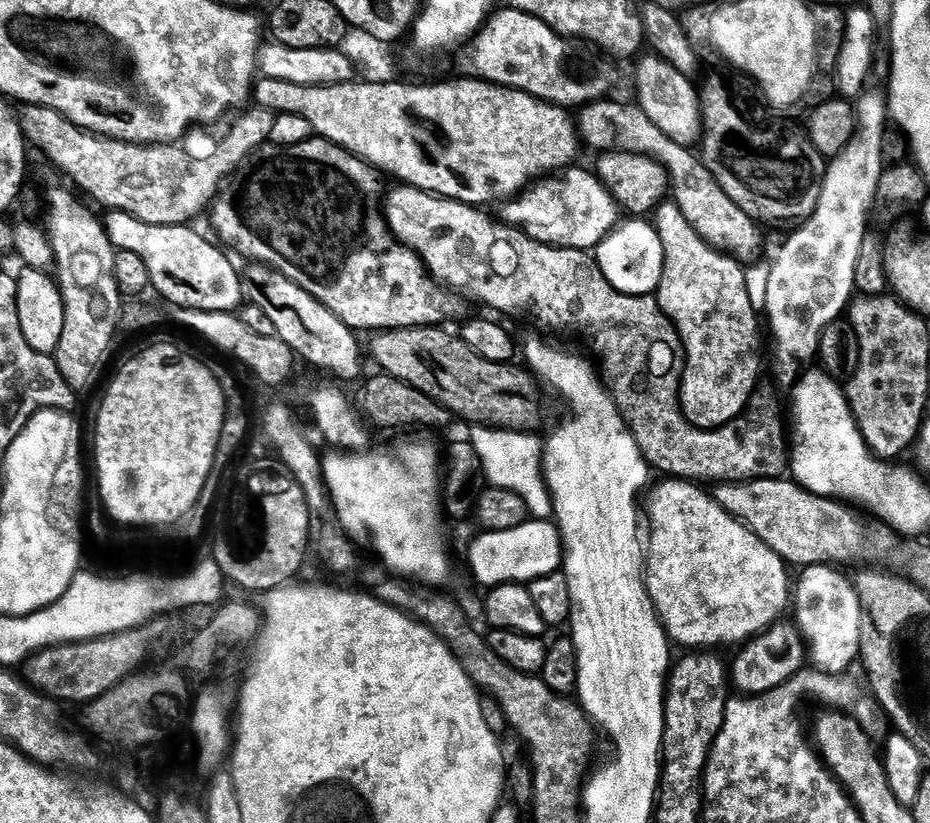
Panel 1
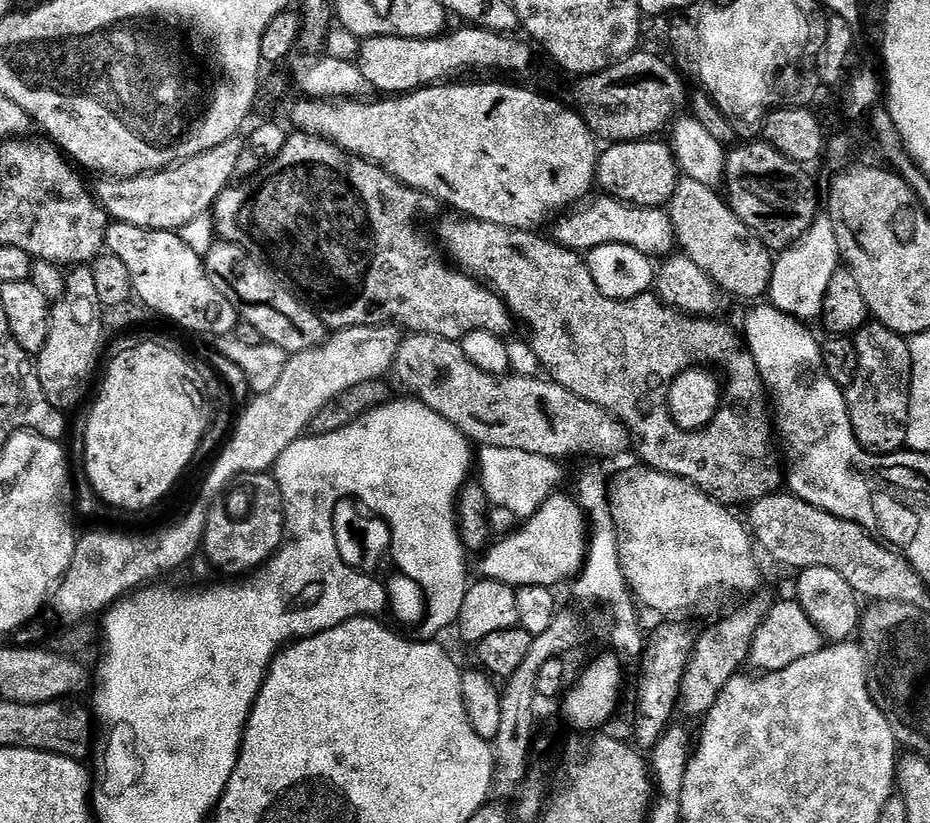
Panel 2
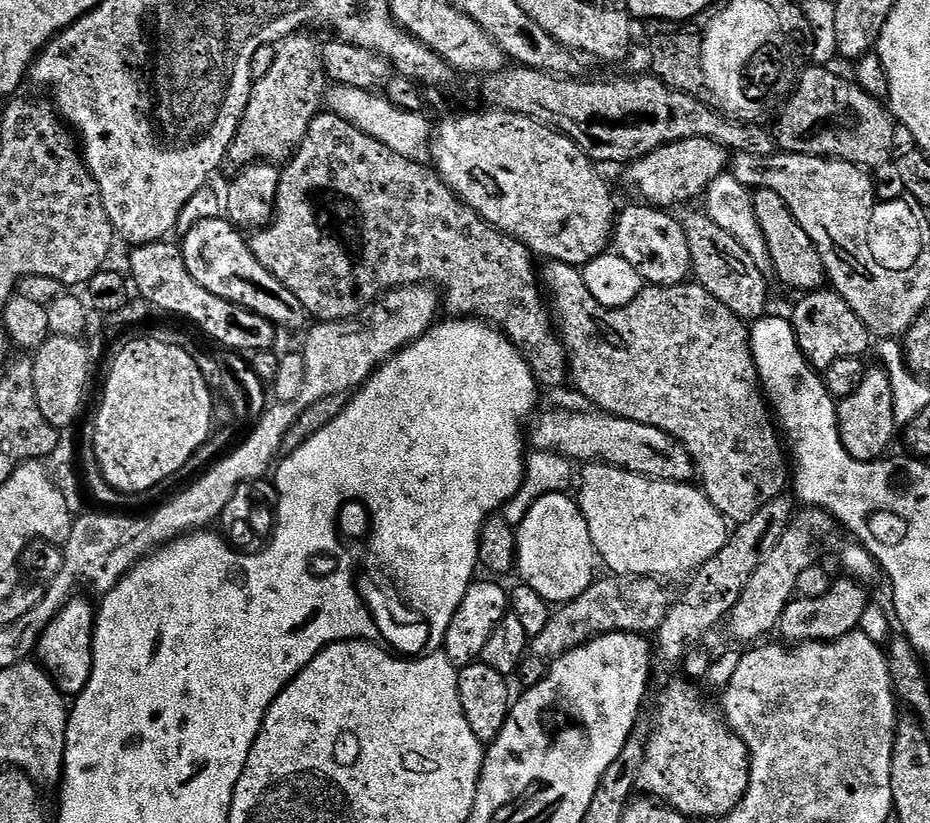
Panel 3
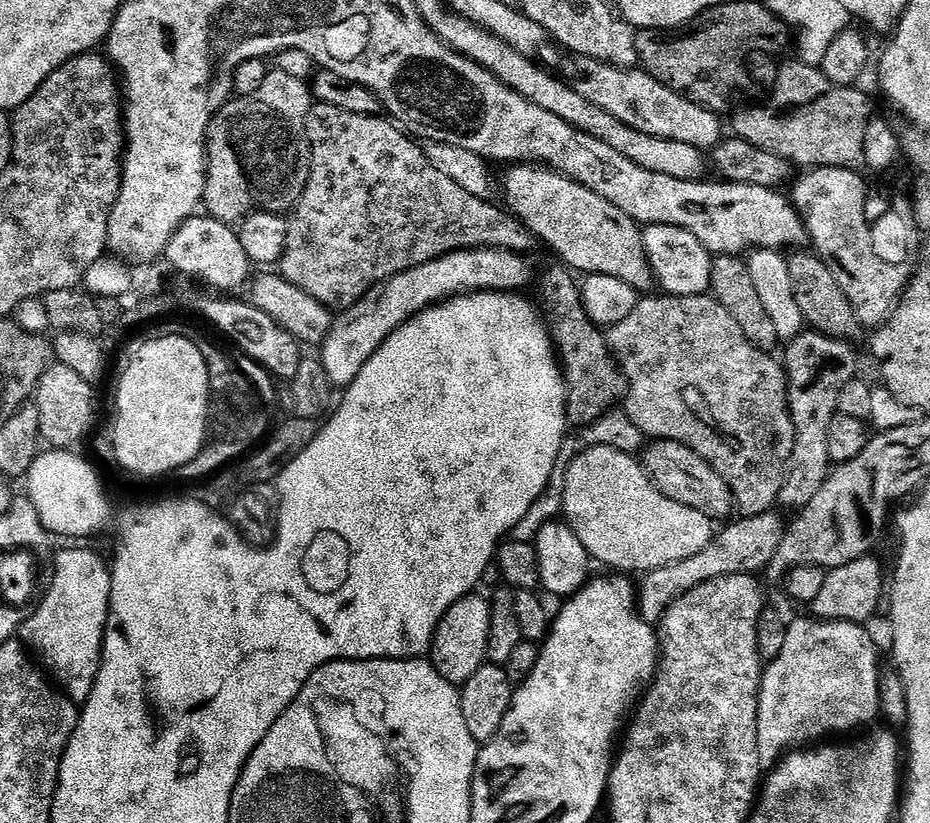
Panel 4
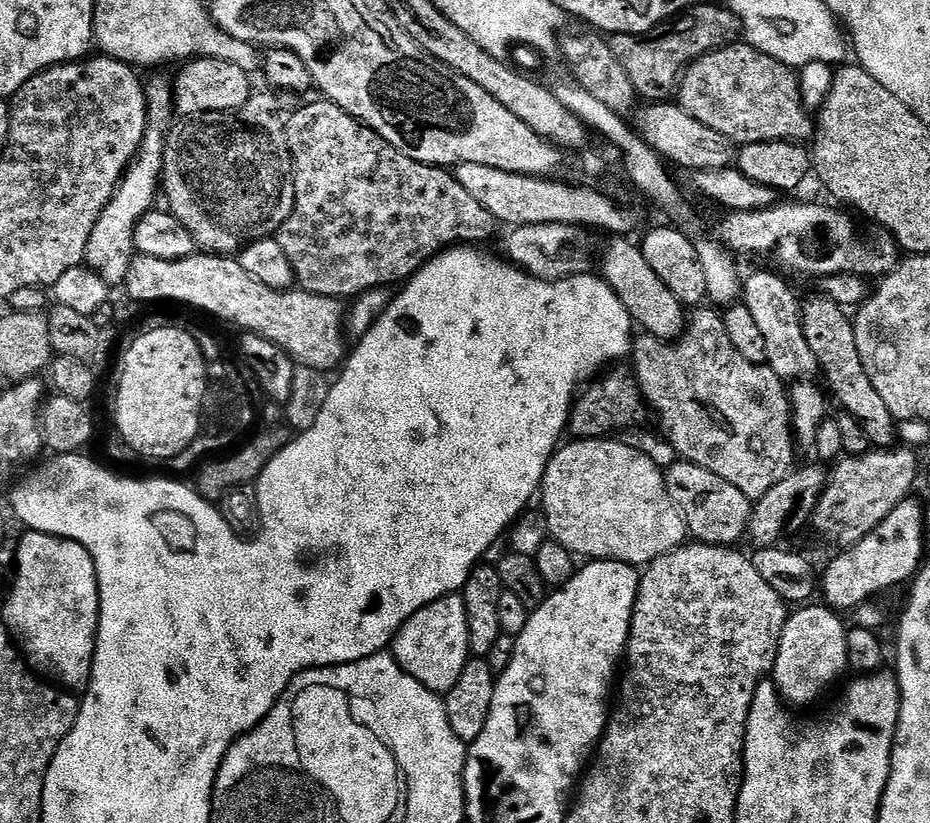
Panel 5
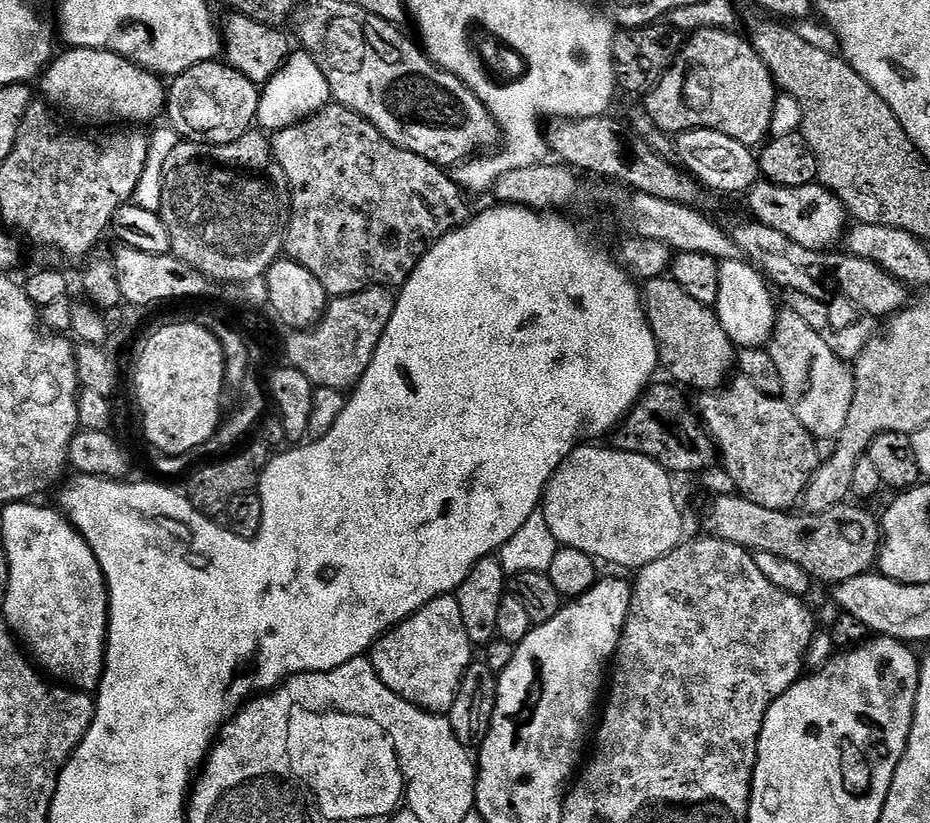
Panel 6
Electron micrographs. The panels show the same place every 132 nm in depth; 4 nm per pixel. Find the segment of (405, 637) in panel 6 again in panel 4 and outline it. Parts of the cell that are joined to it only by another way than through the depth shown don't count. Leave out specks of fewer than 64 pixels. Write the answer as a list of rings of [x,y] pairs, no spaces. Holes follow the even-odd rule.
[[[469,594],[463,596],[454,606],[446,610],[432,637],[430,662],[436,672],[446,678],[446,682],[462,686],[485,664],[488,658],[488,639],[490,638],[491,603],[487,599]]]

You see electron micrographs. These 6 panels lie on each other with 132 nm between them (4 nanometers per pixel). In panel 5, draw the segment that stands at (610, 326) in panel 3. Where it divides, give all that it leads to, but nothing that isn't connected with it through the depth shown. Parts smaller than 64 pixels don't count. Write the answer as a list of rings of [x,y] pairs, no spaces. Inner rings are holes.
[[[700,306],[695,309],[696,312],[691,313],[690,319],[687,321],[684,335],[678,340],[667,341],[657,340],[655,336],[647,334],[641,335],[634,344],[634,361],[636,360],[636,368],[634,367],[634,375],[636,381],[640,383],[640,393],[643,394],[647,407],[656,411],[656,420],[660,423],[659,431],[669,443],[672,444],[674,450],[677,451],[681,461],[697,464],[706,470],[710,470],[714,474],[718,474],[718,478],[726,478],[726,482],[730,482],[746,494],[749,498],[759,498],[767,494],[776,484],[782,482],[790,476],[795,469],[795,456],[798,456],[798,449],[795,445],[795,437],[792,430],[792,406],[790,403],[790,392],[786,387],[785,381],[773,368],[769,368],[765,364],[755,364],[754,362],[746,362],[746,358],[742,358],[742,354],[738,354],[738,349],[734,347],[734,342],[730,342],[730,334],[724,325],[724,317],[715,307]]]

